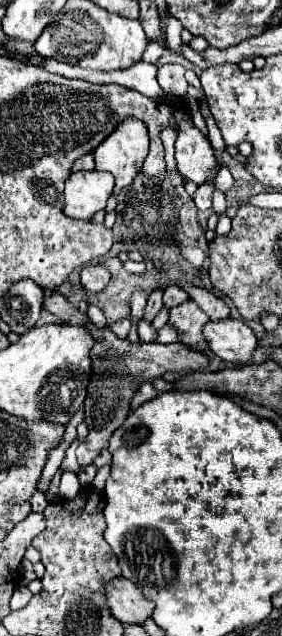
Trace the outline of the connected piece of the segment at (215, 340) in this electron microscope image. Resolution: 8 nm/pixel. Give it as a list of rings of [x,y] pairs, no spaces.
[[[232,317],[222,321],[208,321],[202,327],[202,333],[212,353],[230,363],[250,361],[258,343],[254,331],[244,321]]]

